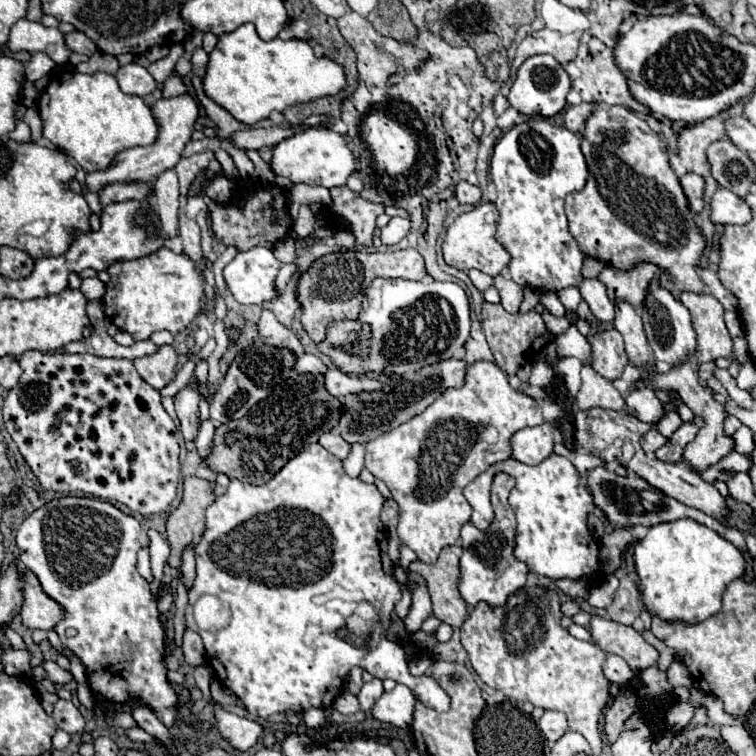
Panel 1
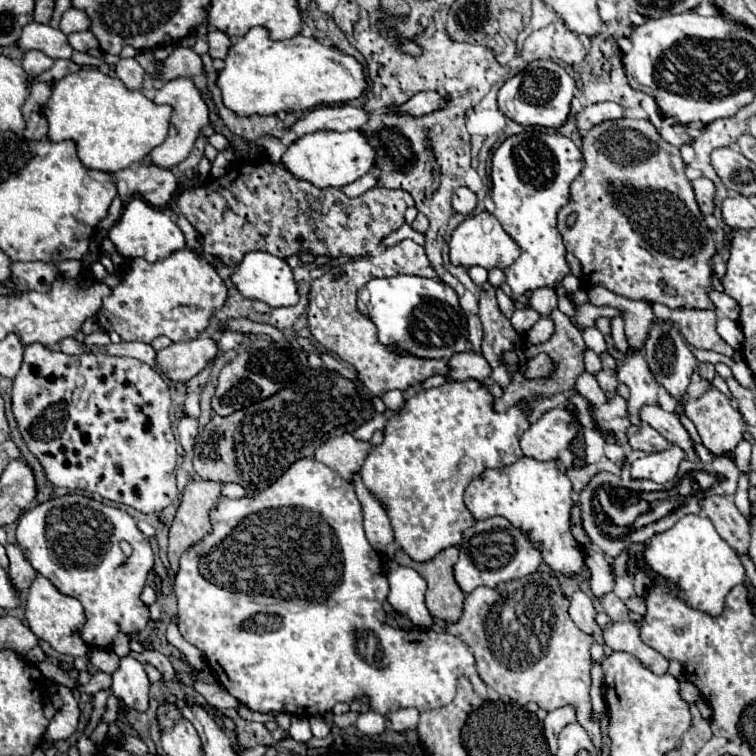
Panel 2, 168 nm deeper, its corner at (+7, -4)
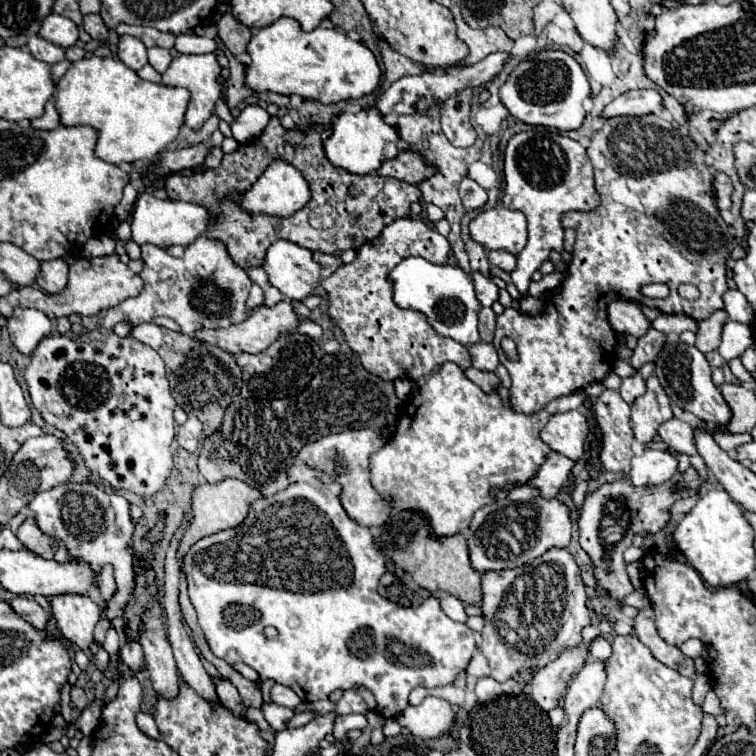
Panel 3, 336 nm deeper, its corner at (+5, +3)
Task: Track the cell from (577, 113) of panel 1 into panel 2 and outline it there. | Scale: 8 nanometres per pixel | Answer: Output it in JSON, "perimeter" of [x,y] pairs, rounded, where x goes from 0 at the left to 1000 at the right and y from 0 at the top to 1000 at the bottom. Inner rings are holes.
{"perimeter":[[[790,135],[782,140],[774,140],[769,148],[761,151],[766,175],[776,175],[782,167],[800,161],[800,159],[816,159],[824,153],[824,143],[813,135]]]}

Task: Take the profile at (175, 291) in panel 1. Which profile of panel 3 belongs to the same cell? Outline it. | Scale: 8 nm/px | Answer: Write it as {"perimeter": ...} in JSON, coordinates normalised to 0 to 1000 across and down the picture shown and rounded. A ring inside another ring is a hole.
{"perimeter":[[[266,313],[255,324],[245,327],[242,340],[226,340],[213,327],[200,321],[187,324],[187,332],[189,332],[187,340],[194,348],[192,356],[187,358],[187,366],[192,369],[192,382],[181,393],[165,396],[163,401],[139,411],[136,433],[142,438],[147,438],[149,430],[157,425],[173,425],[176,430],[187,430],[187,427],[197,427],[208,417],[234,425],[239,440],[245,443],[255,443],[261,435],[266,435],[269,433],[266,422],[271,417],[290,414],[290,433],[306,433],[327,422],[324,398],[335,374],[329,364],[303,340],[300,327],[292,319]],[[276,377],[282,377],[287,385],[266,388],[258,396],[258,388]],[[261,398],[266,401],[261,403]]]}

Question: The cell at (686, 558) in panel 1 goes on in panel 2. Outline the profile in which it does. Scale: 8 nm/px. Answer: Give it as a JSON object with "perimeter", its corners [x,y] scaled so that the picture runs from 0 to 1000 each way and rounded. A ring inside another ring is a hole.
{"perimeter":[[[903,683],[890,698],[877,706],[866,706],[851,730],[853,746],[882,767],[890,786],[901,788],[909,802],[930,807],[933,812],[951,815],[956,810],[956,794],[962,783],[985,767],[985,754],[972,728],[954,714],[943,693],[933,683]]]}

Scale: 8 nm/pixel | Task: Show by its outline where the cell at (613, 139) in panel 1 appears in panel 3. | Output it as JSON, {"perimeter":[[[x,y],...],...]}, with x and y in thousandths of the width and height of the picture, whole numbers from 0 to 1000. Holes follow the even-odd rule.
{"perimeter":[[[851,152],[851,155],[811,155],[811,157],[803,157],[800,165],[798,165],[798,171],[790,173],[790,176],[782,181],[782,192],[779,192],[779,197],[776,197],[776,205],[779,205],[779,210],[782,210],[782,216],[784,216],[784,221],[787,221],[787,247],[790,247],[790,253],[792,253],[792,258],[795,258],[795,269],[792,269],[790,276],[784,276],[784,279],[779,279],[779,282],[771,282],[771,279],[753,279],[753,282],[745,284],[745,300],[761,303],[763,316],[761,316],[761,324],[758,324],[755,348],[753,348],[753,353],[750,353],[750,366],[742,372],[742,382],[737,380],[737,385],[734,385],[731,390],[724,393],[718,411],[710,414],[710,417],[694,417],[694,414],[689,414],[687,409],[673,406],[673,409],[668,409],[668,411],[657,419],[657,438],[655,438],[655,451],[652,451],[652,456],[655,456],[657,464],[660,464],[660,478],[671,485],[671,491],[673,491],[673,496],[676,496],[673,536],[676,536],[676,541],[684,544],[684,546],[702,549],[702,546],[718,544],[731,528],[739,528],[739,525],[745,525],[745,522],[755,522],[758,517],[771,515],[771,512],[776,512],[779,507],[787,507],[787,504],[795,507],[795,504],[800,501],[800,496],[811,491],[811,483],[813,483],[813,478],[816,478],[816,475],[813,475],[816,451],[813,451],[813,438],[808,435],[806,422],[803,422],[803,406],[806,406],[806,401],[811,401],[811,398],[816,398],[816,396],[848,398],[851,403],[864,406],[864,409],[869,409],[869,411],[874,411],[874,414],[885,414],[885,417],[888,417],[888,414],[901,414],[901,417],[911,417],[911,419],[919,422],[919,425],[927,425],[927,422],[938,422],[938,417],[940,417],[943,411],[956,409],[956,388],[964,382],[964,380],[962,380],[962,366],[959,366],[959,345],[967,340],[967,332],[970,332],[970,327],[975,324],[975,319],[972,319],[972,313],[967,311],[967,300],[954,290],[951,276],[948,276],[948,271],[946,271],[946,263],[943,263],[943,231],[940,231],[938,221],[935,221],[933,213],[930,213],[933,202],[930,202],[911,181],[903,181],[903,179],[898,176],[898,168],[896,168],[896,165],[890,165],[888,160],[880,160],[880,157],[869,155],[869,152]],[[896,290],[898,290],[898,327],[896,327],[896,321],[890,321],[890,303],[896,303],[896,300],[893,300],[893,292],[896,292]],[[856,374],[880,374],[880,377],[885,380],[885,385],[888,385],[885,393],[880,393],[880,396],[856,396],[856,393],[851,393],[845,382],[848,382],[851,377],[856,377]],[[901,374],[914,374],[914,377],[919,377],[919,380],[927,385],[927,393],[925,393],[922,398],[909,398],[909,396],[898,393],[896,380],[898,380]],[[665,446],[676,446],[676,448],[684,454],[684,470],[687,470],[687,478],[684,478],[684,480],[676,478],[676,475],[668,470],[668,464],[663,462],[663,448],[665,448]]]}

